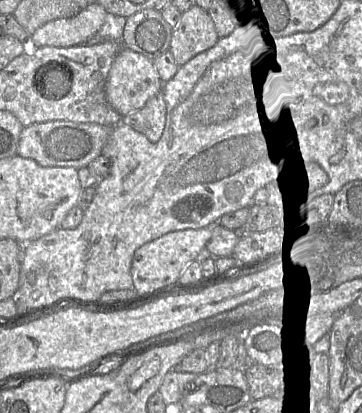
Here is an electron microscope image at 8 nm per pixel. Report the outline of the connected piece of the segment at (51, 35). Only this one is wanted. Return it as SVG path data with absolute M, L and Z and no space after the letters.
M98 2L69 18L47 22L30 35L31 47L70 47L85 44L104 23L106 10Z

